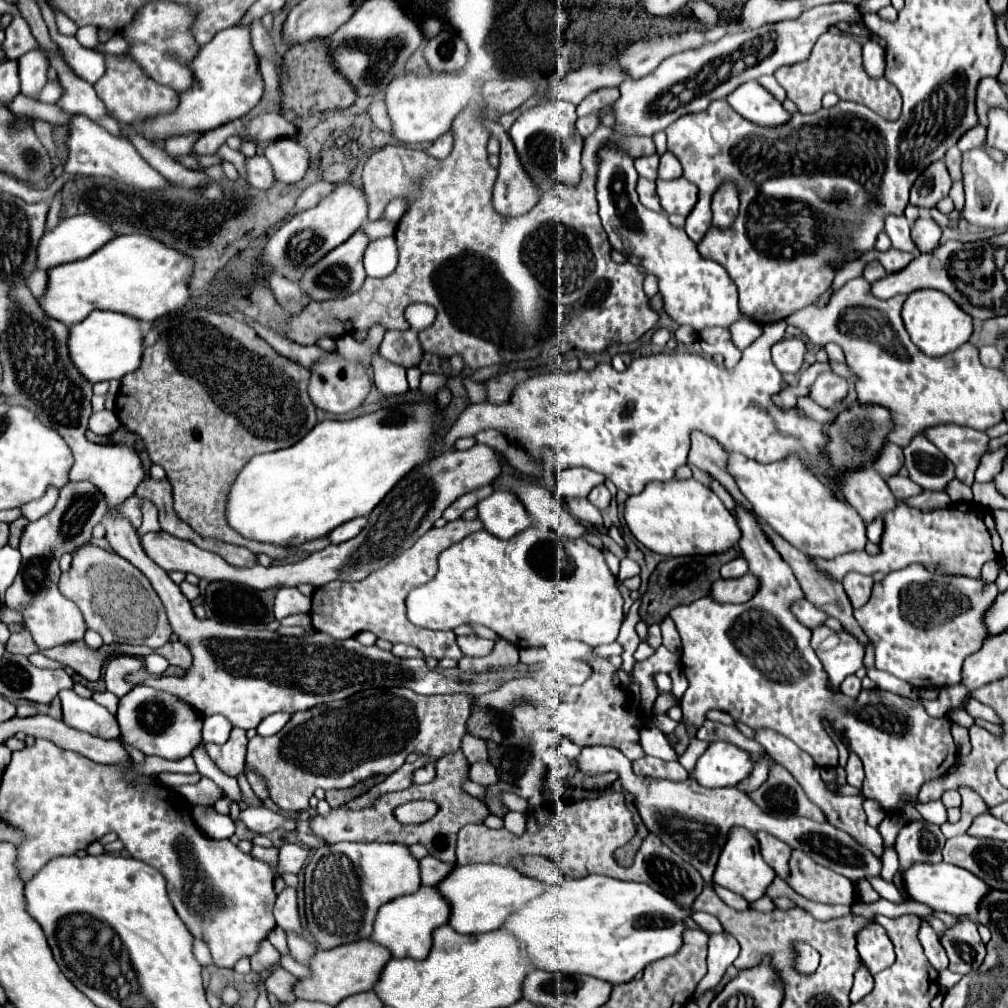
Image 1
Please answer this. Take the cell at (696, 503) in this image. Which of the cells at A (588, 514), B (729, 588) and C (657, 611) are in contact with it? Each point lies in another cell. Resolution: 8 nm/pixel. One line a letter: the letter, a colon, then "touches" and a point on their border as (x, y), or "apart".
A: apart
B: apart
C: touches (702, 554)

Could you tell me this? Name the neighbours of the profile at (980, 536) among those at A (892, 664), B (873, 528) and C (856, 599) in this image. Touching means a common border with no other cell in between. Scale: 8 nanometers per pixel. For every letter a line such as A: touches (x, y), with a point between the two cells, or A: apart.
A: touches (932, 570)
B: touches (883, 530)
C: touches (856, 572)

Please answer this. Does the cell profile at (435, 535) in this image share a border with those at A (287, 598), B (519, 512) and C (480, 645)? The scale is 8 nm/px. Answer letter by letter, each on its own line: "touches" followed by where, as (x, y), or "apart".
A: touches (310, 604)
B: touches (480, 521)
C: touches (458, 646)

